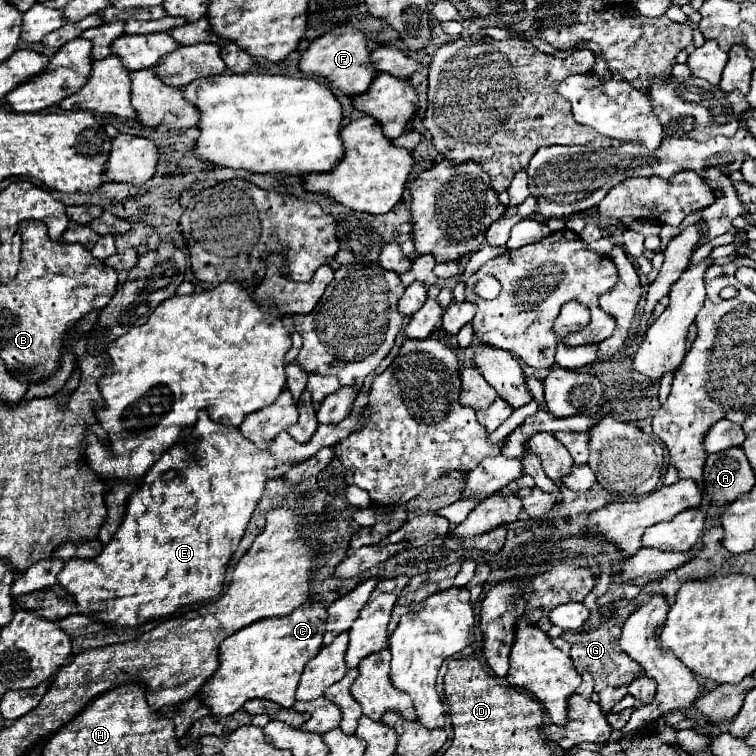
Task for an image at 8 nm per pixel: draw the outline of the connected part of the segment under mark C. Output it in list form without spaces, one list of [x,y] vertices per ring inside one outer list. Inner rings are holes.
[[[305,603],[283,617],[269,617],[233,633],[219,647],[219,669],[203,685],[209,693],[209,707],[215,717],[235,713],[249,699],[269,699],[283,707],[295,703],[297,683],[303,667],[323,647],[327,607],[323,603]]]

